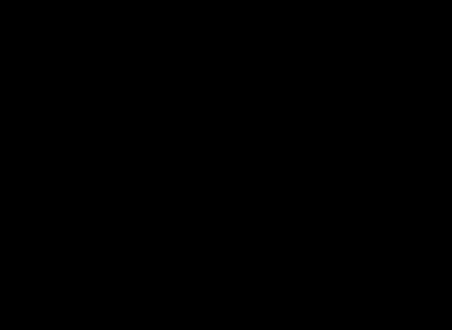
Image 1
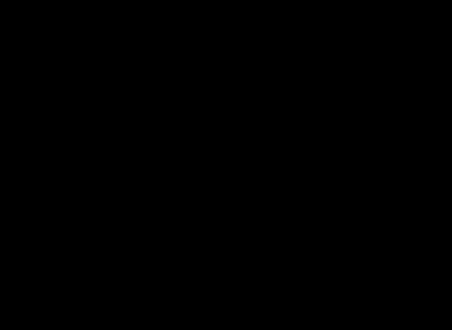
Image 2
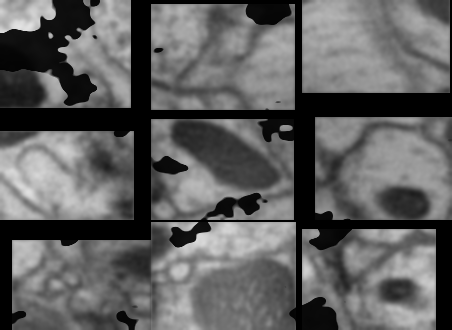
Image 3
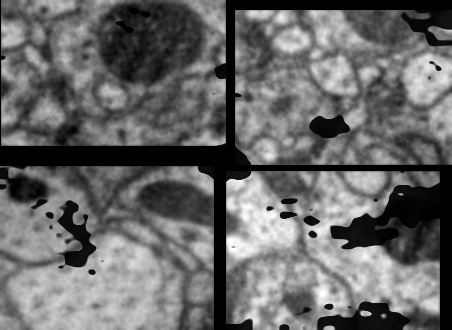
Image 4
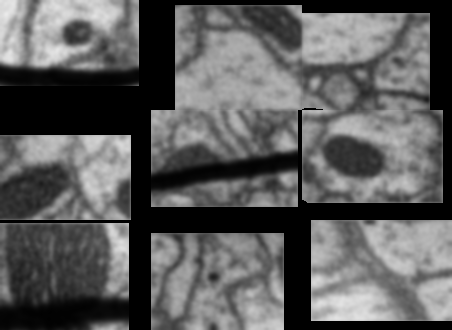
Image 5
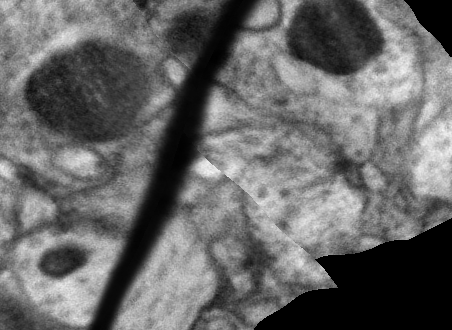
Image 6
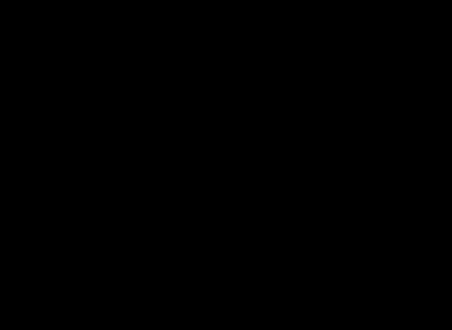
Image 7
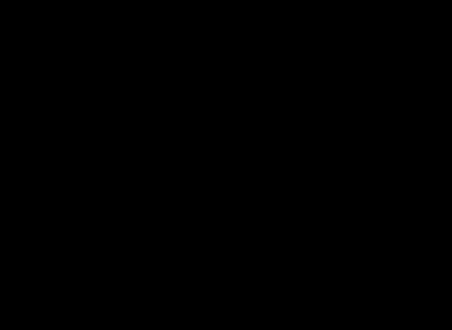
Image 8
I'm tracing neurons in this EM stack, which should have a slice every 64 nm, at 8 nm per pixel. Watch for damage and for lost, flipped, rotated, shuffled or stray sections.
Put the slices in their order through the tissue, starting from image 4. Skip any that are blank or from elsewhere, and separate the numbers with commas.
4, 6, 3, 5

